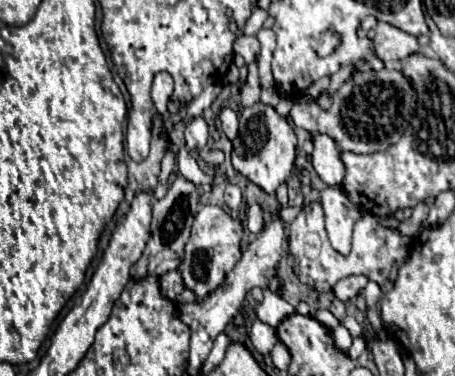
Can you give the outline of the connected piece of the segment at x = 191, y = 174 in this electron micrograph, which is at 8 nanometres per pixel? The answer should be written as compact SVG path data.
M181 149L178 153L178 169L179 172L189 181L197 185L210 184L214 180L214 176L205 175L197 165L196 160L189 154L187 149Z

